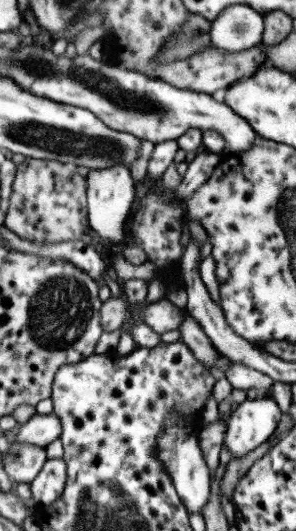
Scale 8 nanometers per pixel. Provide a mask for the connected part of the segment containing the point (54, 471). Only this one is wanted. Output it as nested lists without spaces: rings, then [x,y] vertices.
[[[61,459],[47,460],[30,483],[33,499],[38,505],[50,506],[63,493],[66,484],[66,463]]]

